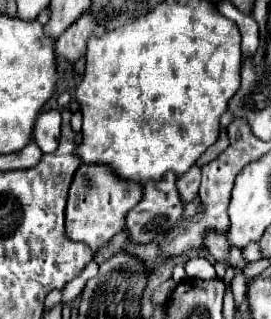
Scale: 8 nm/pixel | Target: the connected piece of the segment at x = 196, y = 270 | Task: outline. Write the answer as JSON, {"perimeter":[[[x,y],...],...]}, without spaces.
{"perimeter":[[[190,259],[186,265],[186,275],[194,279],[212,279],[216,275],[214,265],[208,259]]]}

